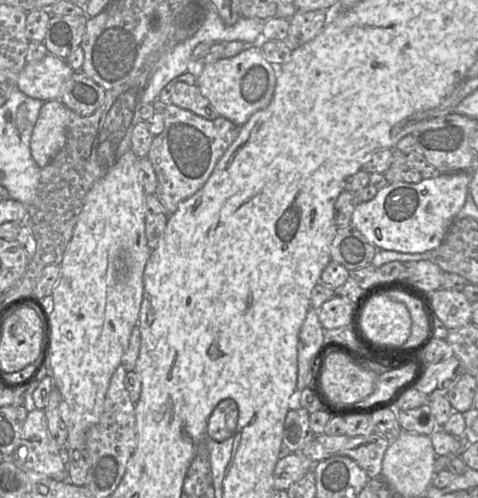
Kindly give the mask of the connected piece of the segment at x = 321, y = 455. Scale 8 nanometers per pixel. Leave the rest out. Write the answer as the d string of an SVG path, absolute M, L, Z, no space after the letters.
M378 434L352 437L347 435L316 435L302 450L314 464L334 456L354 460L368 478L381 478L382 462L390 441Z

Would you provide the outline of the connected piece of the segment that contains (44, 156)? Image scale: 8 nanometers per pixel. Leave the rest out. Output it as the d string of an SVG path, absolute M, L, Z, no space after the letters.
M60 100L42 105L30 139L30 150L36 164L43 168L66 143L68 108Z

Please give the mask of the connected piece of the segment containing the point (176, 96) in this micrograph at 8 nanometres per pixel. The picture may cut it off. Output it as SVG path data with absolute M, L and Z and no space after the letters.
M178 82L172 90L171 103L208 120L220 116L196 84Z

